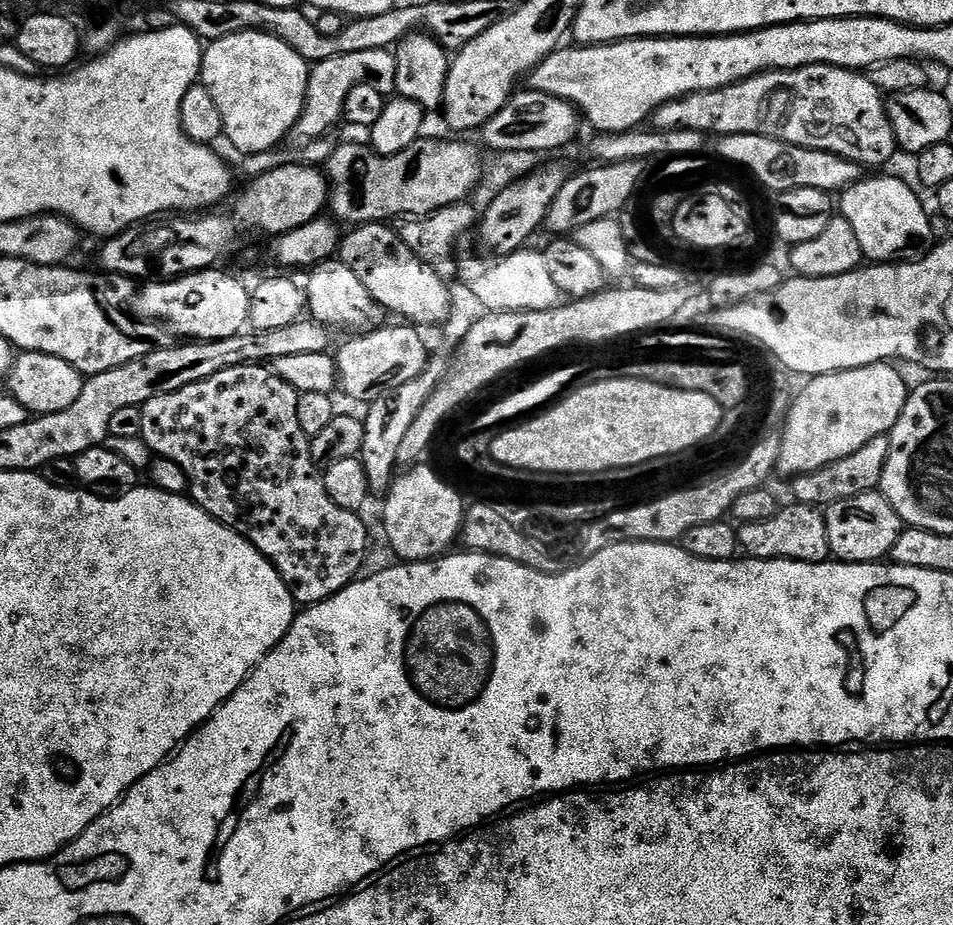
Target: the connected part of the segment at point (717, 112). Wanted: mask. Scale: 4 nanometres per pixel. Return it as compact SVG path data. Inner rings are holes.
M829 64L760 72L748 80L740 80L713 92L699 92L693 96L683 96L680 100L671 100L652 113L650 124L658 132L685 128L705 134L713 132L713 137L716 138L730 134L762 134L766 138L774 138L794 146L836 154L861 166L884 164L898 152L896 135L888 121L885 97L872 80L859 71L835 68Z

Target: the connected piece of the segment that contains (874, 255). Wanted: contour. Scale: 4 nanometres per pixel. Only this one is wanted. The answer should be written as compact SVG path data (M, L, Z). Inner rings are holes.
M871 176L851 184L838 196L839 215L844 216L854 229L865 261L890 264L921 260L932 251L934 239L932 220L923 202L916 197L917 189L912 189L906 181L896 176Z

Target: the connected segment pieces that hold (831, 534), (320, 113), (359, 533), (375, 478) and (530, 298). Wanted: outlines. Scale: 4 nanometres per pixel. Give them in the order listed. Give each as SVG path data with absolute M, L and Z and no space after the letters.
M879 491L858 494L854 498L827 505L824 521L832 556L845 564L871 564L883 561L891 553L894 542L898 542L902 531L900 516Z
M389 49L362 50L358 54L338 54L334 58L315 61L308 74L308 89L302 106L302 114L294 129L304 142L311 142L329 135L328 131L342 120L346 94L354 86L370 83L383 94L391 97L396 91L396 58Z
M239 364L233 368L222 370L202 382L194 382L190 386L182 386L174 394L162 394L150 398L141 408L142 414L142 439L156 456L170 458L170 462L178 462L182 466L182 474L188 479L188 492L197 506L206 510L218 522L222 522L228 528L233 528L239 536L246 537L257 550L260 551L269 562L276 567L278 574L286 582L290 594L295 598L297 605L307 606L317 604L334 594L338 594L347 584L352 583L361 575L360 567L364 564L364 555L368 552L368 528L364 525L363 515L346 510L338 506L326 494L324 477L321 469L312 457L312 445L310 437L304 433L298 423L298 398L300 393L294 390L288 382L277 376L271 367L264 364Z
M433 355L421 376L406 382L402 386L393 388L390 395L379 396L367 405L368 416L363 417L364 437L362 438L362 450L358 459L364 464L366 470L369 493L380 492L379 494L384 494L391 488L392 481L398 472L396 462L398 446L402 443L406 430L410 430L414 418L418 418L418 410L422 410L422 406L428 401L430 394L435 390L437 384L444 379L445 375L446 367L444 368L443 358Z
M530 249L519 250L516 258L499 259L498 264L467 266L462 282L481 299L488 312L544 311L559 305L560 295L551 281L543 253Z

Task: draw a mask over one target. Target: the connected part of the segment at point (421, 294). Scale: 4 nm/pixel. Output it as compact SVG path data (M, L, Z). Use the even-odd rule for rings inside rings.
M387 223L362 224L351 229L352 232L340 241L338 259L358 277L358 282L370 290L385 313L401 316L401 321L413 325L443 325L451 310L451 287L444 285L445 277L431 264L425 264L402 242L399 231L392 232ZM413 320L413 321L412 321Z

